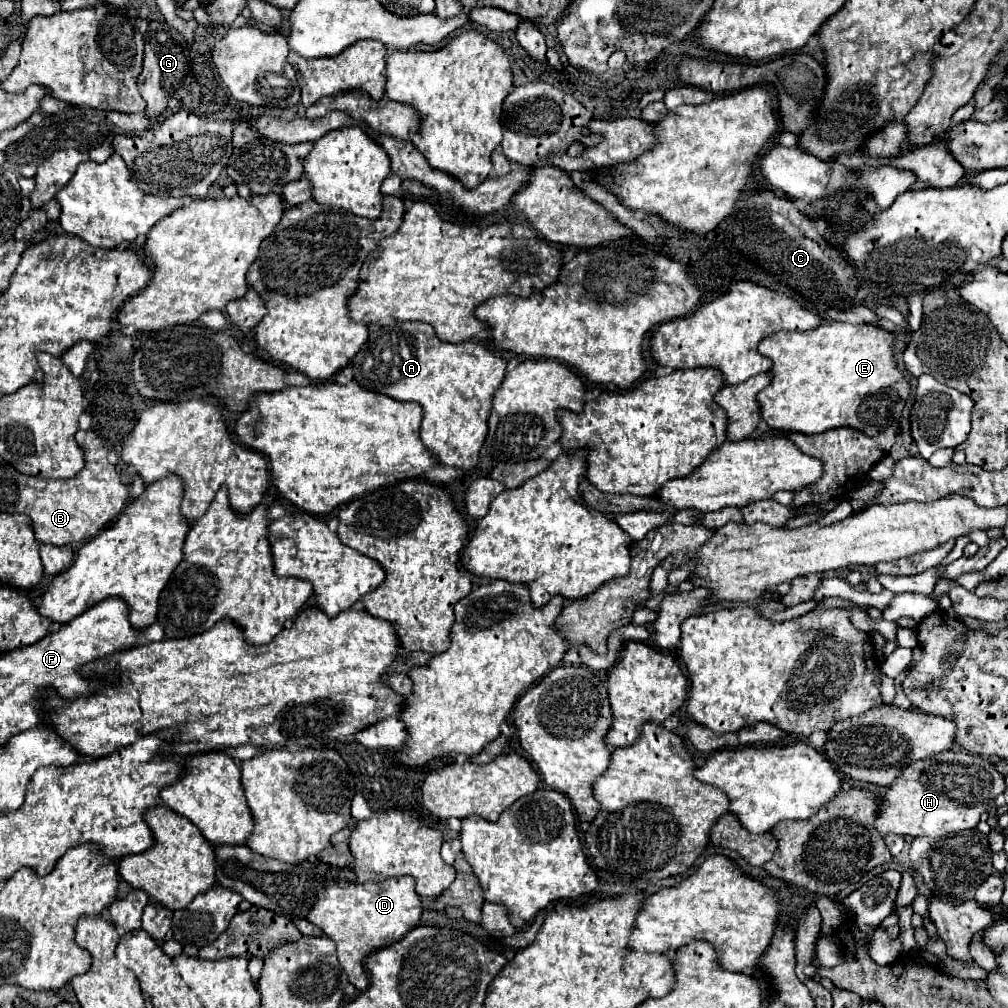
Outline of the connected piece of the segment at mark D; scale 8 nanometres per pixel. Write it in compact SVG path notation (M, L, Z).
M401 876L385 882L365 882L343 886L327 886L321 896L317 896L307 920L319 926L337 944L337 956L349 982L355 984L359 992L369 986L365 958L373 952L401 940L409 930L413 930L423 916L421 896L415 892L413 876Z

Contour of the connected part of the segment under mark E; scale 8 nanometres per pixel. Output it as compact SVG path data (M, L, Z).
M823 322L819 328L813 328L813 330L805 330L805 332L775 332L771 336L767 336L765 340L761 340L759 344L759 352L767 358L773 360L773 382L771 386L767 386L765 390L759 392L759 404L763 408L763 420L767 422L767 426L771 430L785 430L785 432L801 432L801 434L821 434L821 432L827 432L827 430L833 430L833 428L855 428L867 436L879 436L881 432L885 432L891 424L899 424L901 422L901 416L903 416L903 410L907 406L907 402L911 400L913 396L913 390L911 390L911 384L907 382L905 374L899 370L897 362L895 362L895 340L897 340L897 334L895 332L889 332L881 326L875 326L875 324L849 324L849 322Z

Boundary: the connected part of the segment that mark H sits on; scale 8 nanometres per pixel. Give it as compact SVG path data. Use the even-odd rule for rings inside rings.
M949 750L933 760L919 760L905 768L905 772L887 790L875 828L883 836L893 832L911 838L941 838L951 832L971 830L1003 790L1005 778L987 758L967 754L965 750Z

